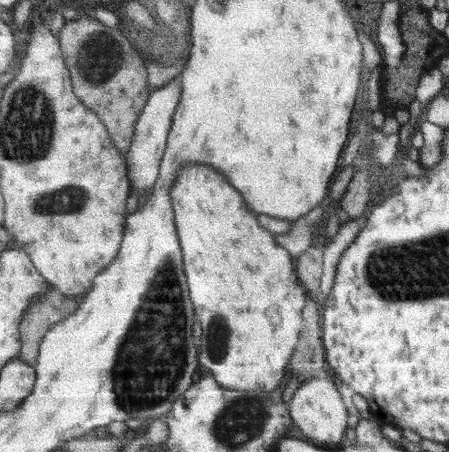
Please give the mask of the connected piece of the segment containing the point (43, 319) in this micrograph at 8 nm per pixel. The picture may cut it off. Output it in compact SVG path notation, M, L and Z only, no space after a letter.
M54 288L41 294L37 302L25 312L21 321L23 347L18 357L35 367L41 353L43 337L57 322L74 314L79 305L78 302L74 302L74 297L68 298Z

